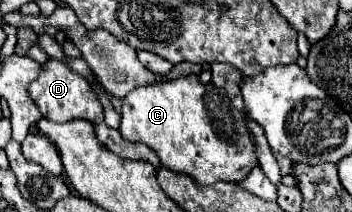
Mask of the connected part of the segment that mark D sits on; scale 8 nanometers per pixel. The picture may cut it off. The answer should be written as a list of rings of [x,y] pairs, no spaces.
[[[47,59],[41,65],[39,77],[33,81],[33,85],[29,85],[29,97],[39,107],[41,115],[51,121],[73,121],[73,119],[85,119],[91,123],[103,121],[103,105],[99,103],[97,95],[85,81],[85,77],[75,73],[69,65],[65,65],[65,61],[59,59]]]

